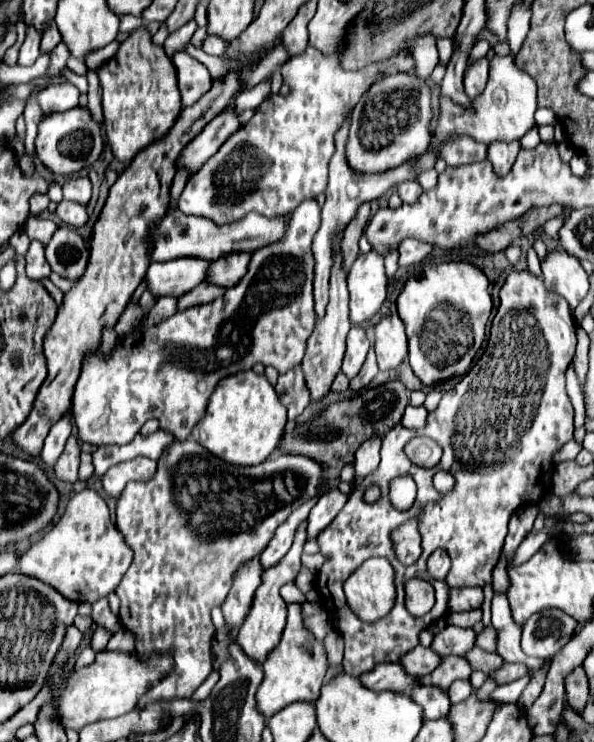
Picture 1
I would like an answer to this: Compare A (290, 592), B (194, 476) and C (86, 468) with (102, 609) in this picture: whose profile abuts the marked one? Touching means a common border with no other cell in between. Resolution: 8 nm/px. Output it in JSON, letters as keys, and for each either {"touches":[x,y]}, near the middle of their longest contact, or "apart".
{"A":"apart","B":{"touches":[119,621]},"C":"apart"}

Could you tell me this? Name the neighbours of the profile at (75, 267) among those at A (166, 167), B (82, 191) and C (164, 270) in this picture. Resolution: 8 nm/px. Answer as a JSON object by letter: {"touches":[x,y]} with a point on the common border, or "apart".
{"A":{"touches":[86,265]},"B":"apart","C":"apart"}

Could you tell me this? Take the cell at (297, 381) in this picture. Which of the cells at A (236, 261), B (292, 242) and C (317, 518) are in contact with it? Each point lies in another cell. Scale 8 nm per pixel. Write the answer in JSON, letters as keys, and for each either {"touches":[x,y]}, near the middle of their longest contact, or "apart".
{"A":"apart","B":{"touches":[289,369]},"C":"apart"}

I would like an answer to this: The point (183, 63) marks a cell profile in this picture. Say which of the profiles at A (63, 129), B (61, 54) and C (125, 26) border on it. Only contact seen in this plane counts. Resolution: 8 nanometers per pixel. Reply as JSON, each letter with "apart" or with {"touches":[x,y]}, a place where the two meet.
{"A":"apart","B":"apart","C":"apart"}

